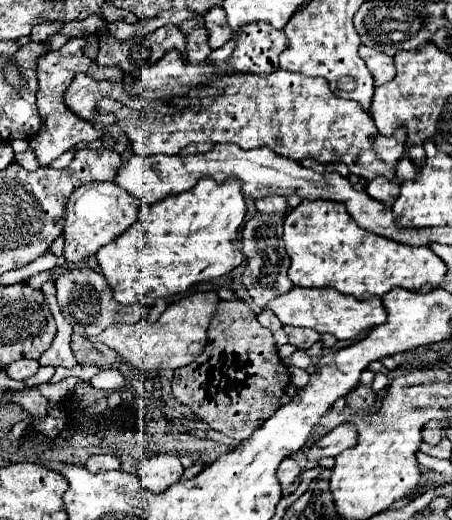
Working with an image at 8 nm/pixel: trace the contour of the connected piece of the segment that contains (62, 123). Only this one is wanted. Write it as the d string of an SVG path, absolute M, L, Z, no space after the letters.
M69 39L59 51L51 51L47 55L43 55L37 61L37 81L39 81L39 89L37 89L37 109L43 121L43 127L39 129L39 133L35 135L33 141L29 141L29 147L33 149L37 163L41 167L47 167L53 159L57 159L61 153L73 149L77 143L83 141L95 141L101 139L101 129L95 129L91 123L83 121L83 119L75 119L71 115L71 111L67 111L67 107L63 107L63 91L69 87L69 83L78 73L87 73L93 79L105 79L105 81L123 81L125 75L119 67L99 67L95 61L87 59L83 55L83 47L85 47L85 39Z

